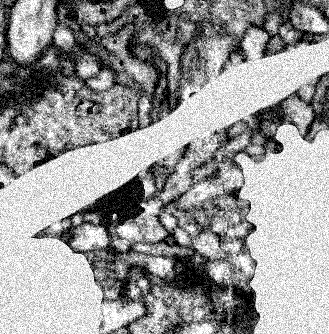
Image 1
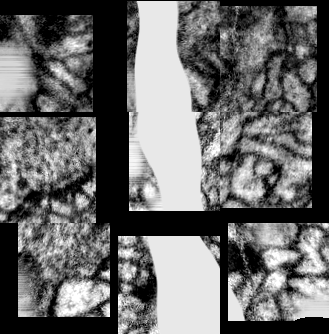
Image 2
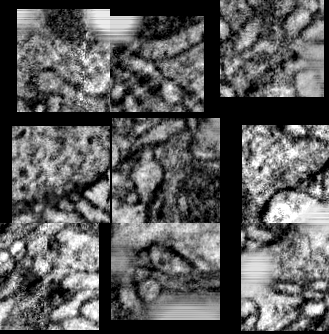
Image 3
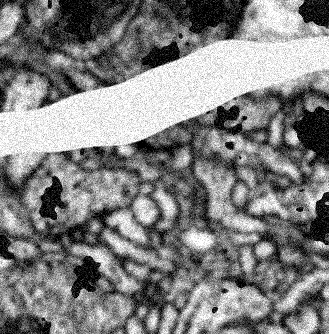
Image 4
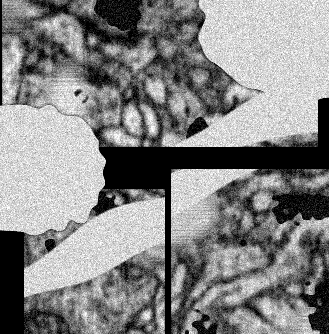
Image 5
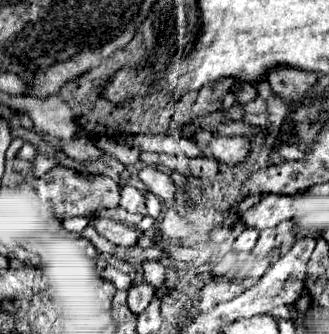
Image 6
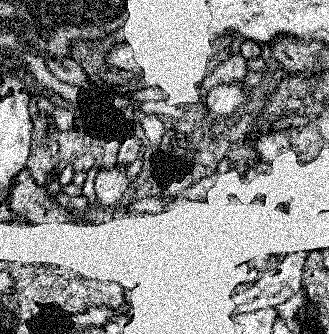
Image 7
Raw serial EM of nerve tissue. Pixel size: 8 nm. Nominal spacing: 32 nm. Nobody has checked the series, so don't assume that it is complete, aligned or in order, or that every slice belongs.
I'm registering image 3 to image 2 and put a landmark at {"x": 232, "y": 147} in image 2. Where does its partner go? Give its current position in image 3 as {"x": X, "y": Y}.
{"x": 291, "y": 49}

